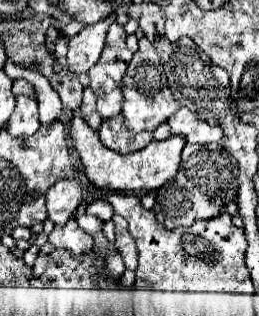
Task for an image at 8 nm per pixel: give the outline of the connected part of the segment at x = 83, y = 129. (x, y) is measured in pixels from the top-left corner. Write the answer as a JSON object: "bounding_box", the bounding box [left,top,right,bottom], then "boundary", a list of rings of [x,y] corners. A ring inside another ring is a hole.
{"bounding_box":[71,115,185,191],"boundary":[[[75,115],[71,121],[71,139],[73,139],[73,147],[77,149],[85,175],[89,177],[89,181],[99,187],[99,189],[109,189],[109,191],[155,191],[161,185],[165,185],[167,181],[171,181],[171,177],[175,177],[175,173],[179,171],[179,163],[181,163],[181,149],[185,145],[185,139],[181,135],[171,135],[165,141],[151,141],[145,149],[129,153],[129,155],[121,155],[115,153],[111,149],[107,149],[97,133],[83,121],[83,117]],[[113,187],[149,187],[149,189],[113,189]]]}

